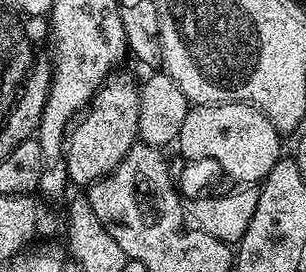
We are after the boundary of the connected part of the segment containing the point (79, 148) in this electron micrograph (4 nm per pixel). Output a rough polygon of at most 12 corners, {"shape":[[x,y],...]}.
{"shape":[[105,79],[67,135],[70,183],[106,178],[138,145],[139,86]]}

